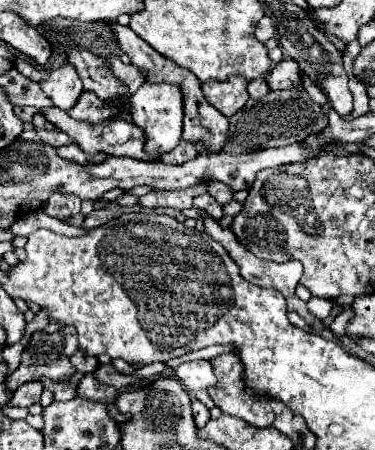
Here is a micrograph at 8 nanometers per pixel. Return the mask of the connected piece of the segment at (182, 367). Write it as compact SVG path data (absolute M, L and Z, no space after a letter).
M197 360L197 362L183 362L173 368L173 376L185 386L187 392L195 390L209 390L213 386L213 368L209 366L207 360Z

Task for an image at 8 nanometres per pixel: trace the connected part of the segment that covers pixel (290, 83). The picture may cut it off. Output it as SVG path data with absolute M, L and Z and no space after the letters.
M291 58L279 62L269 74L267 74L267 84L269 88L293 88L293 90L303 90L301 88L301 78L299 78L299 66Z

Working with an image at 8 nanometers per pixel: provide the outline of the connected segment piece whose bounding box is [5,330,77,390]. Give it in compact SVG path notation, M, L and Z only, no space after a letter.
M37 330L29 344L25 346L23 354L21 354L21 366L15 370L13 376L9 376L5 382L9 386L9 390L17 390L21 384L25 382L41 382L41 378L49 378L51 382L67 382L73 374L75 374L75 366L69 362L69 358L63 352L63 338L61 332L45 332L45 330Z

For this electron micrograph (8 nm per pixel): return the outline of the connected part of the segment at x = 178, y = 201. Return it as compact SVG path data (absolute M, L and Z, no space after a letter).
M197 184L191 188L183 188L183 190L151 190L145 196L139 196L139 206L141 208L157 208L157 206L169 206L169 208L177 208L177 210L187 210L191 208L191 200L197 194L205 194L207 186L205 184Z

